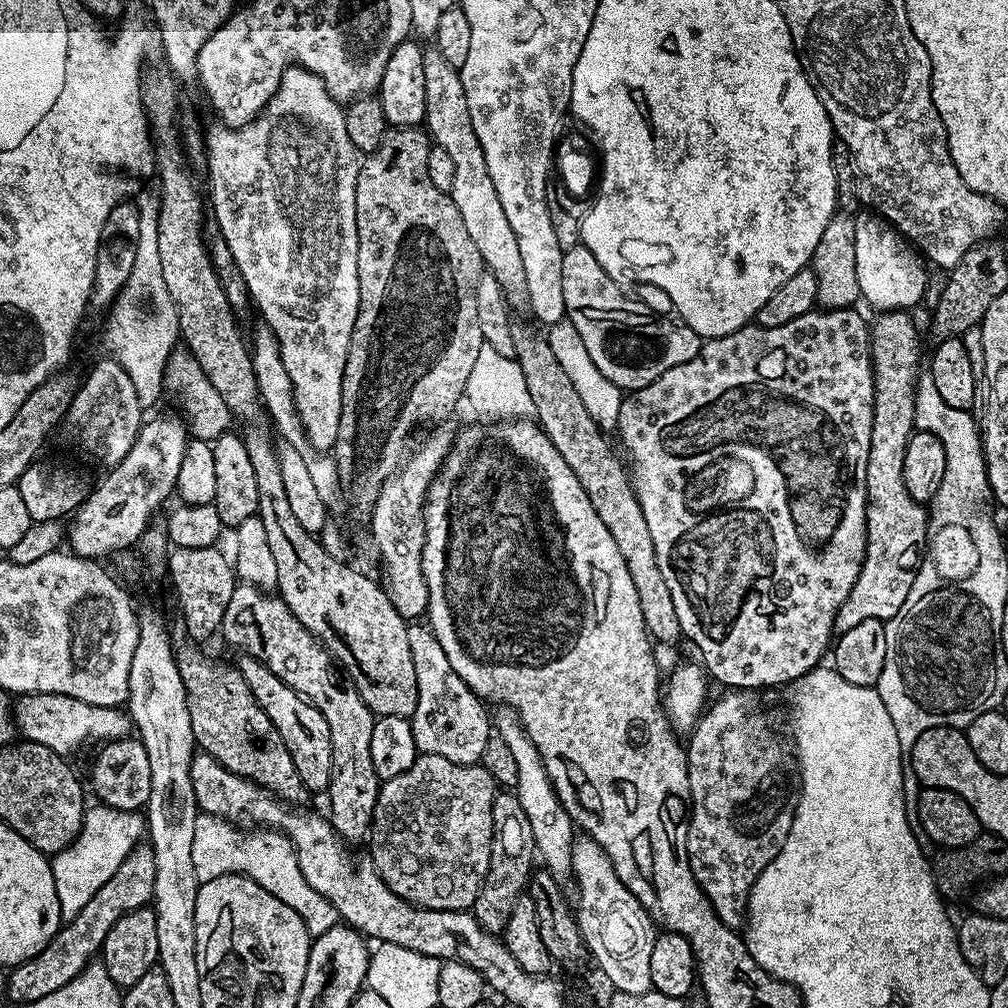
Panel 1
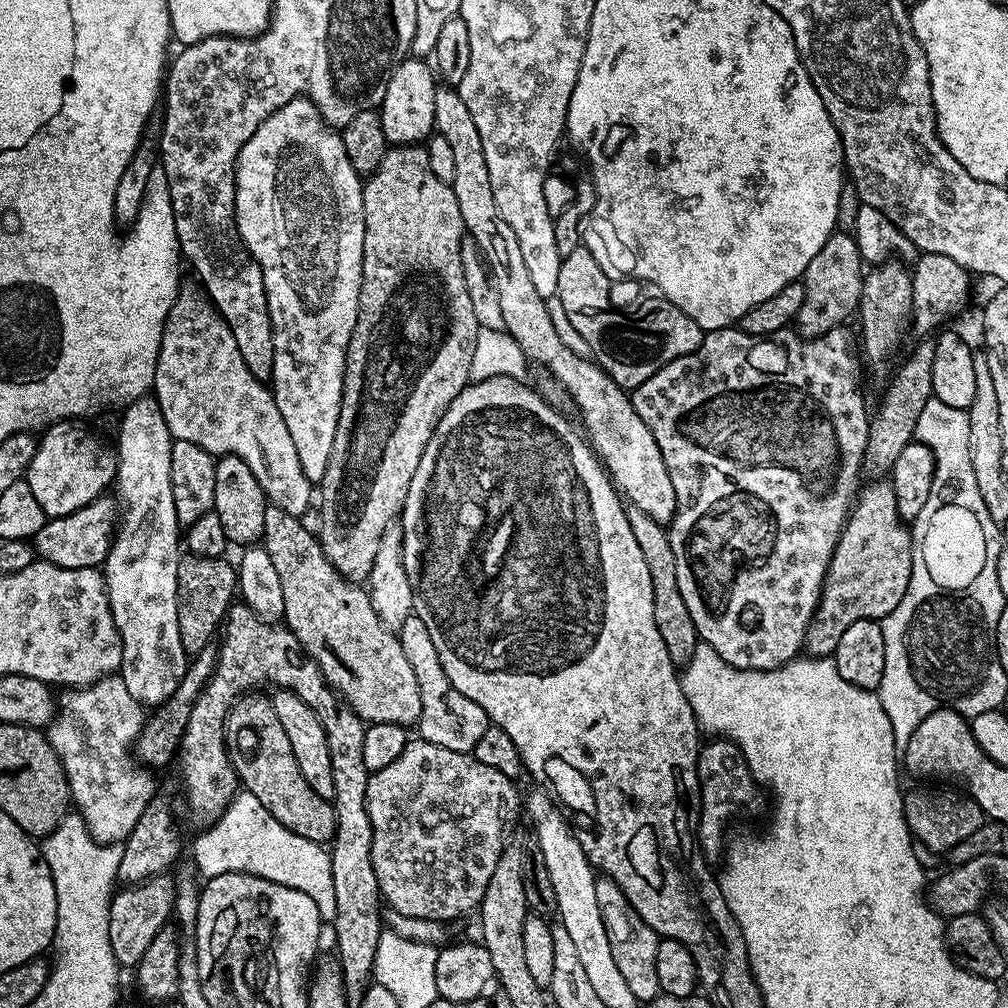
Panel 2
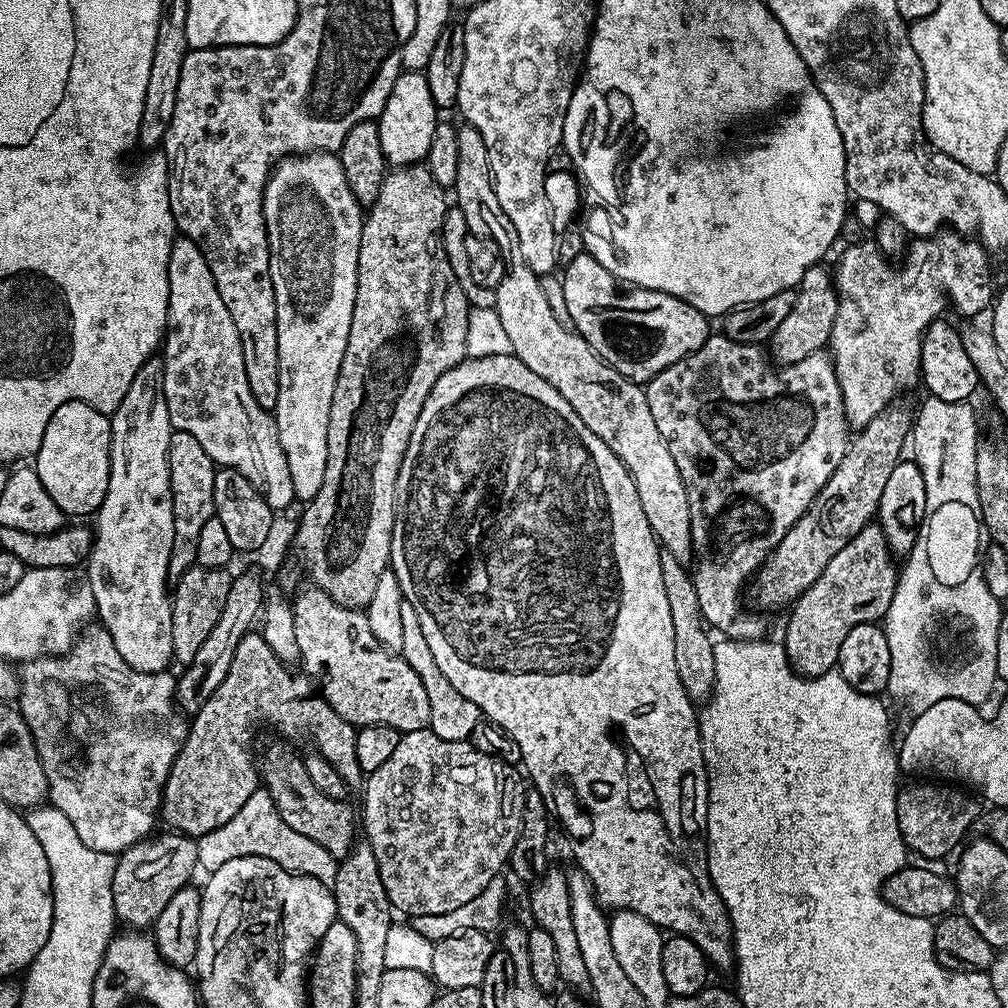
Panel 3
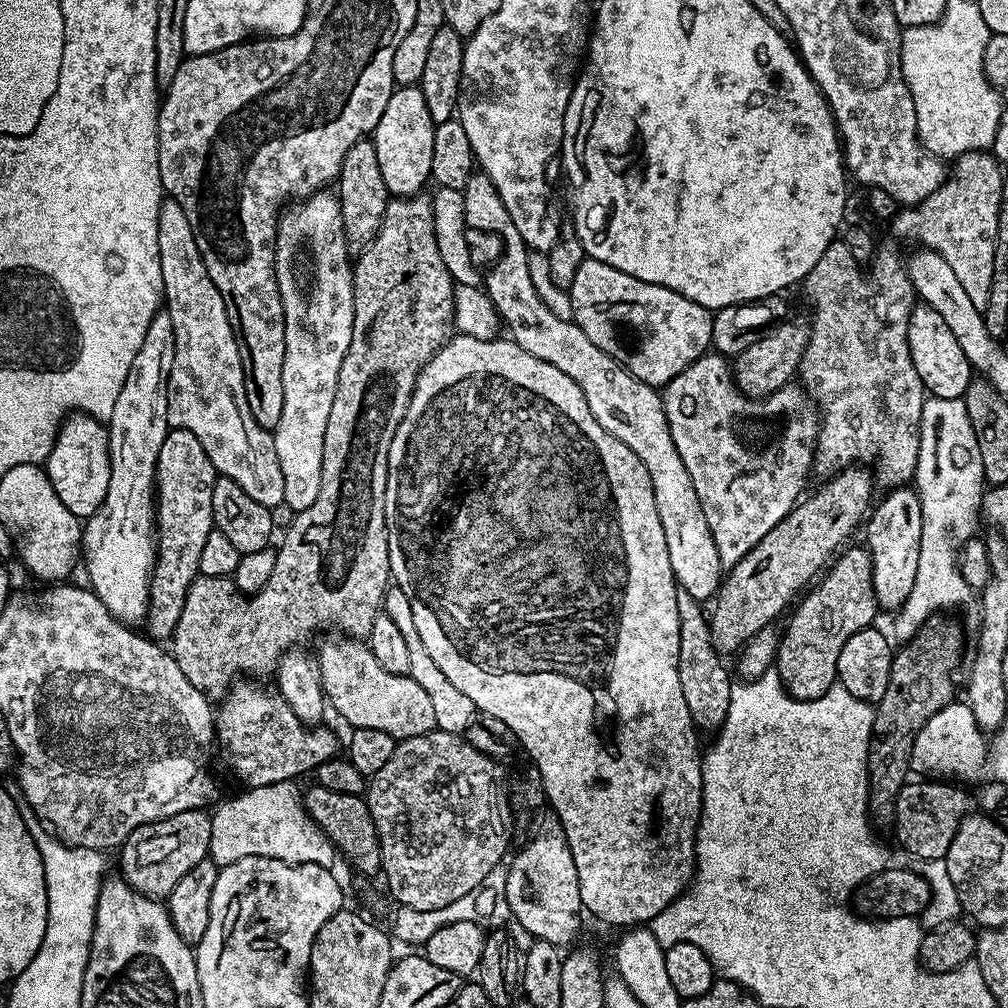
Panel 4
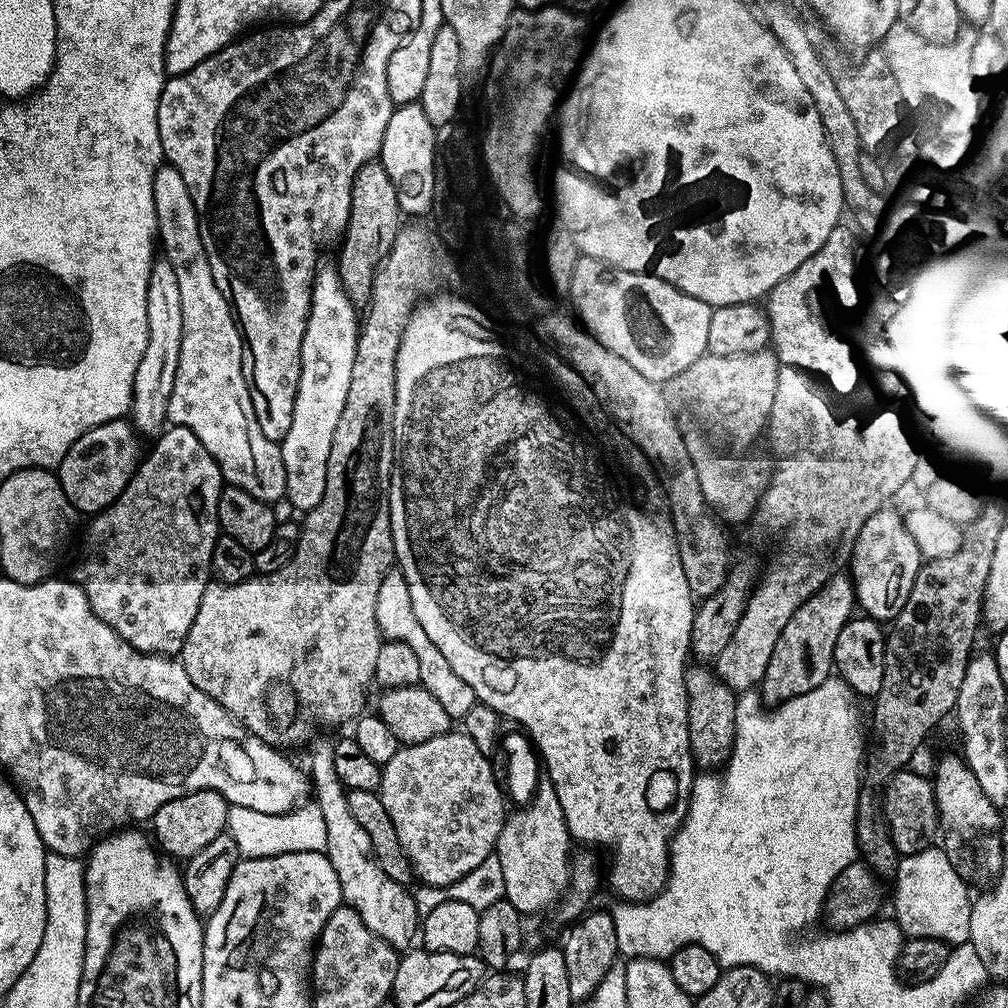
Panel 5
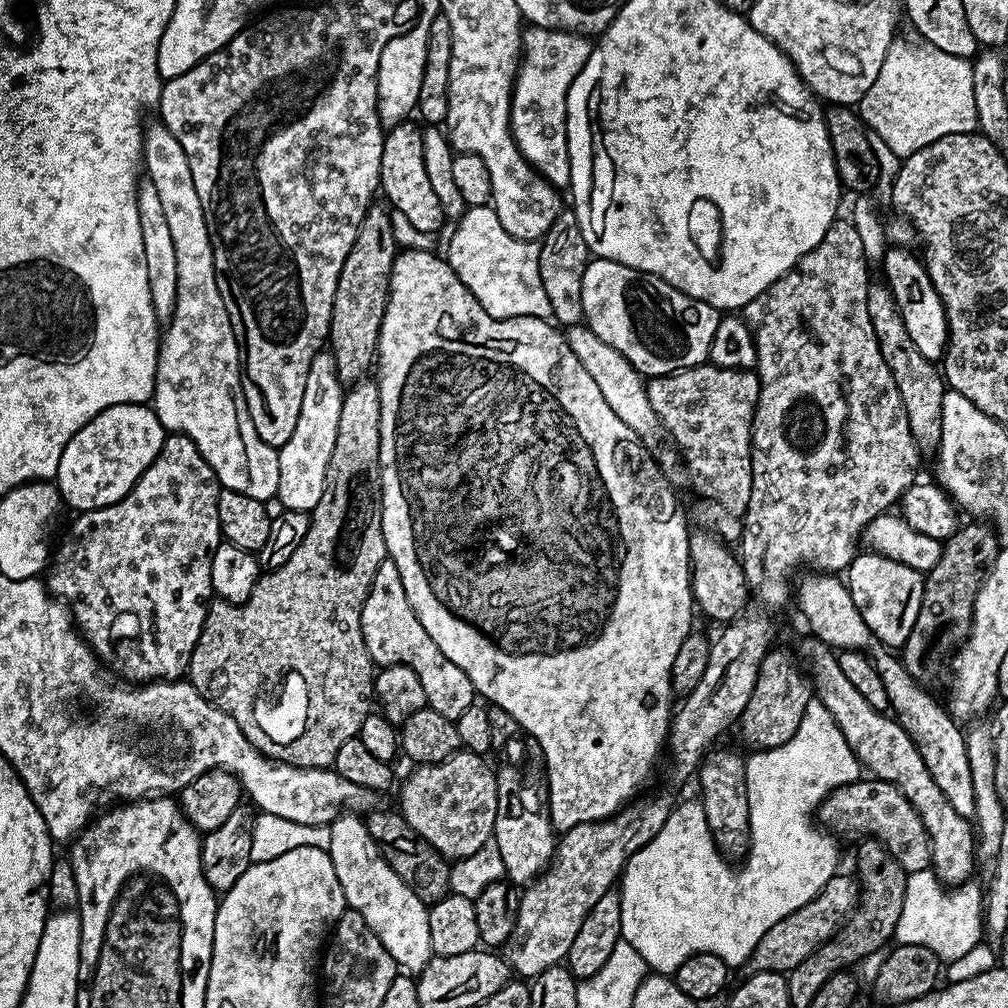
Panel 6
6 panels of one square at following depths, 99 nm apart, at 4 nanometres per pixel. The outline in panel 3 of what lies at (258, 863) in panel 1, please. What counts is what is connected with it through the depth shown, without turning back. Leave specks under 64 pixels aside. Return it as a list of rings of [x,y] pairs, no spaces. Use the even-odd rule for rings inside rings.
[[[254,790],[245,796],[242,810],[238,810],[238,814],[234,814],[234,818],[226,822],[226,826],[218,826],[218,830],[199,837],[196,849],[199,867],[205,868],[205,873],[208,874],[218,870],[218,866],[230,862],[230,858],[261,856],[282,866],[287,872],[297,872],[299,876],[309,876],[330,886],[338,867],[336,859],[326,850],[322,850],[318,842],[310,842],[306,834],[298,834],[298,830],[290,830],[290,826],[282,822],[266,790]]]

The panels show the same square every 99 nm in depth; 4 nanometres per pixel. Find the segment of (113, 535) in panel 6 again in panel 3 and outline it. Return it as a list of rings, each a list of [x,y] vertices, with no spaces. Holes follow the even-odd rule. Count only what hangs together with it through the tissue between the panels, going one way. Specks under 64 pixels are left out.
[[[173,431],[170,438],[168,465],[172,475],[172,490],[176,505],[176,533],[168,574],[169,577],[178,578],[196,564],[196,551],[202,534],[202,526],[206,526],[206,522],[210,522],[210,518],[216,515],[214,478],[218,468],[212,463],[206,450],[202,450],[202,445],[198,442],[198,438],[194,438],[194,434],[177,431]]]

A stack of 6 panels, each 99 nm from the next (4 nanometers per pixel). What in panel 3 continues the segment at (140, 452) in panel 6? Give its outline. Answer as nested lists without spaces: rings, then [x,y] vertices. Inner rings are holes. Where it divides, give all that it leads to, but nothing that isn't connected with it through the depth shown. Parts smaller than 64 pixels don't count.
[[[81,400],[62,402],[42,434],[42,446],[36,451],[34,467],[46,494],[68,518],[91,517],[106,498],[112,461],[112,421],[94,406]]]

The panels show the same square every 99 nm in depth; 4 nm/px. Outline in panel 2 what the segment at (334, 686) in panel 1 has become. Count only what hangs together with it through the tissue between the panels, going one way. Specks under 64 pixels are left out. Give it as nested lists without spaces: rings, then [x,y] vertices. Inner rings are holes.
[[[236,602],[229,607],[219,640],[216,669],[202,694],[198,694],[190,710],[190,722],[186,722],[186,730],[178,745],[180,776],[184,779],[188,808],[200,826],[207,826],[217,820],[232,801],[234,788],[228,785],[228,776],[230,780],[233,770],[228,760],[228,749],[224,747],[224,722],[237,698],[259,689],[256,688],[259,684],[272,684],[301,696],[315,710],[326,730],[334,766],[334,786],[337,793],[342,794],[342,800],[344,796],[344,812],[342,808],[342,814],[336,817],[336,835],[330,841],[336,899],[335,951],[338,953],[340,969],[344,972],[348,1003],[358,1006],[373,979],[375,950],[378,949],[382,931],[382,897],[378,874],[374,874],[372,827],[370,814],[366,810],[366,782],[370,774],[362,758],[365,721],[354,709],[342,706],[337,693],[326,683],[322,670],[298,642],[296,635],[287,626],[267,624],[254,614],[254,610],[250,610],[248,604]]]

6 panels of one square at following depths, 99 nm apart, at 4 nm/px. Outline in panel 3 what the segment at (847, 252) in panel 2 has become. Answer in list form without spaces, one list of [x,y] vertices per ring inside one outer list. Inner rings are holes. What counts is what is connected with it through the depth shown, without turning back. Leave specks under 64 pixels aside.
[[[823,263],[810,266],[806,274],[802,274],[795,289],[794,310],[774,330],[770,341],[770,356],[777,365],[783,366],[802,362],[802,358],[810,358],[810,354],[821,351],[827,345],[830,334],[834,330],[834,318],[838,318],[840,299],[836,293],[834,276],[824,269]]]

